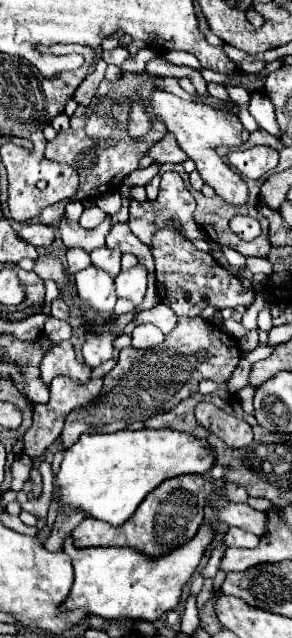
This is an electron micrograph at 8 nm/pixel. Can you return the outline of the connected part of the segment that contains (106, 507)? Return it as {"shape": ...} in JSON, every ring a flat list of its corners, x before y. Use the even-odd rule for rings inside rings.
{"shape":[[140,429,140,431,118,431,118,433,94,433,94,435,80,435,80,439,66,449,62,465,56,473,54,479,54,487,58,489,58,497,52,499,52,503,56,505,58,513,76,513,82,511,88,517,100,519,100,521,108,521,114,527,124,525,134,511,138,509,138,505,142,503,142,499,156,489,162,481,178,477,178,475,186,475,186,473,208,473,212,467,212,455,208,451,208,447,204,447,204,441,188,435,188,433,180,433,180,431,168,431,168,429]]}

